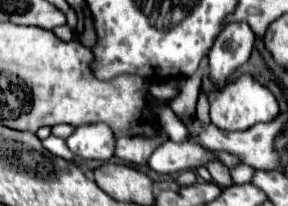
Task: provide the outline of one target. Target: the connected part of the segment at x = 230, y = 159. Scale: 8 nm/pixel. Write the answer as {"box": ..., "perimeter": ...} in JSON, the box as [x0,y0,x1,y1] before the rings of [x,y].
{"box":[149,140,241,174],"perimeter":[[[189,140],[185,142],[163,142],[149,158],[149,168],[157,174],[175,174],[179,170],[195,170],[201,164],[207,164],[211,160],[219,160],[227,168],[235,168],[241,162],[235,154],[229,152],[215,152],[209,148],[201,148]]]}

